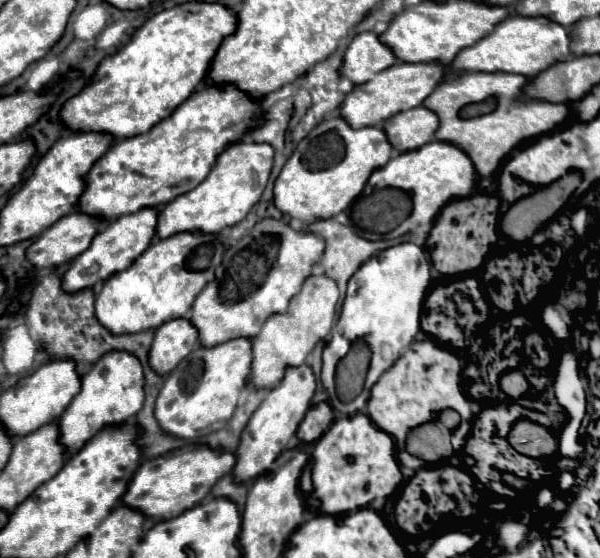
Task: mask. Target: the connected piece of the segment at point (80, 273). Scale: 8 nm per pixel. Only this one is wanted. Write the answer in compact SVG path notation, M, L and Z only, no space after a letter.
M142 208L134 214L126 214L110 224L106 224L94 238L88 250L84 250L80 256L76 256L68 270L62 274L62 288L64 292L80 292L84 288L92 288L96 282L110 278L116 272L122 272L136 260L148 244L156 236L156 210L154 208Z

